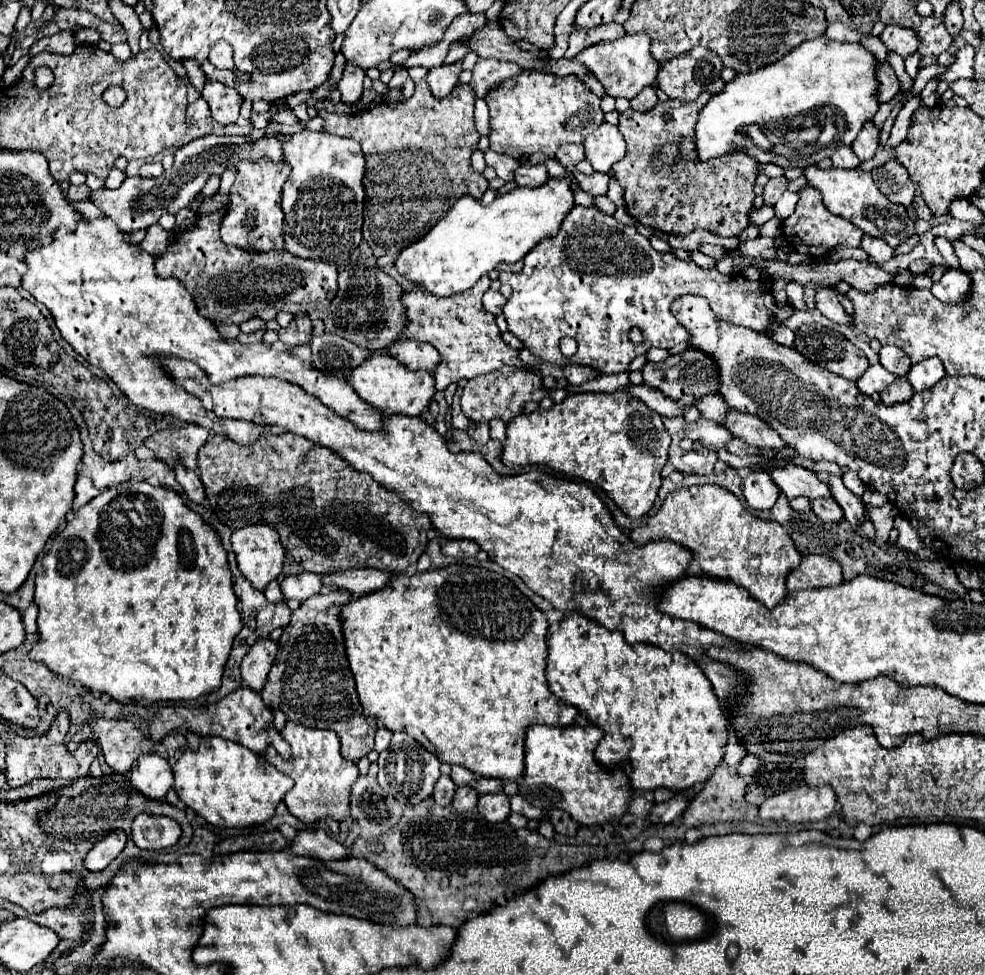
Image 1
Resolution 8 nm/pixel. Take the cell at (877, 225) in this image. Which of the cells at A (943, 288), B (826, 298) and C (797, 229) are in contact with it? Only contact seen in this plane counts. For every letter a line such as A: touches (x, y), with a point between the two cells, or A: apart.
A: apart
B: apart
C: touches (833, 213)

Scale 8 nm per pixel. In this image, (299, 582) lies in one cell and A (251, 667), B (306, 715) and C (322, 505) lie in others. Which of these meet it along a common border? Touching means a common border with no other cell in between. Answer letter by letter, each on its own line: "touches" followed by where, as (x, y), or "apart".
A: apart
B: touches (309, 597)
C: touches (310, 571)

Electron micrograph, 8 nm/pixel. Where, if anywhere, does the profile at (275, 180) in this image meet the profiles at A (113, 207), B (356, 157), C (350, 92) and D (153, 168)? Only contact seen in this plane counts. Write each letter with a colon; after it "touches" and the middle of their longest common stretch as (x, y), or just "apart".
A: touches (256, 157)
B: touches (281, 201)
C: apart
D: apart

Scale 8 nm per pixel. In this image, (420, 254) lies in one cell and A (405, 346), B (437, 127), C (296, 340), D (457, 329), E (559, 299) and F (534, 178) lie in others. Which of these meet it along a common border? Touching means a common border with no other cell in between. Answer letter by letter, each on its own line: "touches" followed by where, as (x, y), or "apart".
A: apart
B: touches (439, 219)
C: apart
D: touches (453, 293)
E: touches (551, 237)
F: touches (533, 186)

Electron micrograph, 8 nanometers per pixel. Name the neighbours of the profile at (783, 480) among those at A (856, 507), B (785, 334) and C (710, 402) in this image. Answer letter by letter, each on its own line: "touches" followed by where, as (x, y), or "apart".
A: touches (824, 483)
B: apart
C: apart

